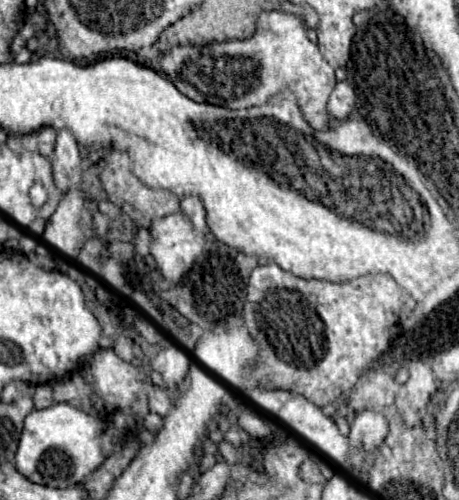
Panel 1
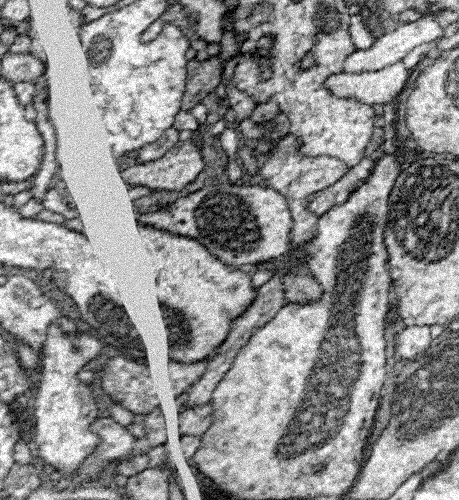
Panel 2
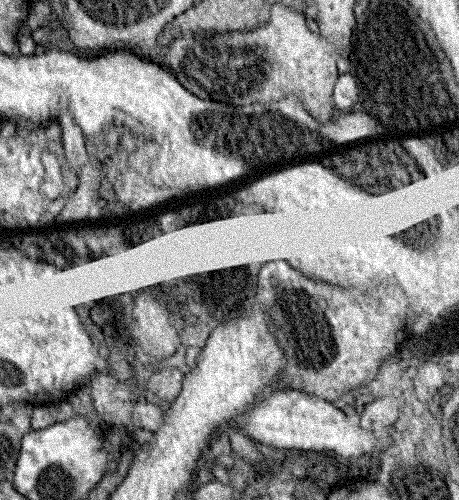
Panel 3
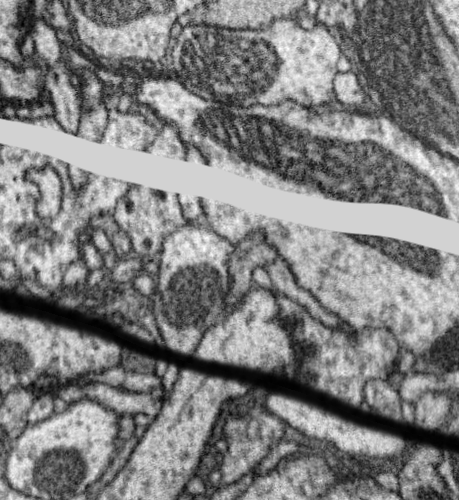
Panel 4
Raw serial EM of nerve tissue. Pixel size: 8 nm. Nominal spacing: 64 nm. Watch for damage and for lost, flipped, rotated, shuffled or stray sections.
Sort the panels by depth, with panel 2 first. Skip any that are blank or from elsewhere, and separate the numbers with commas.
2, 4, 3, 1

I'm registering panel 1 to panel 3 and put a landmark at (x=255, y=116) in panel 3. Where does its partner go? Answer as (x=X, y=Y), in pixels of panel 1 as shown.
(x=250, y=120)

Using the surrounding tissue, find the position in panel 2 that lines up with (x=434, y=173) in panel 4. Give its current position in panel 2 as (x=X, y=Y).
(x=347, y=433)

